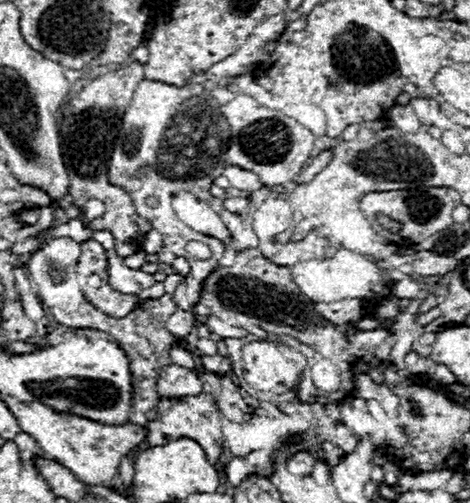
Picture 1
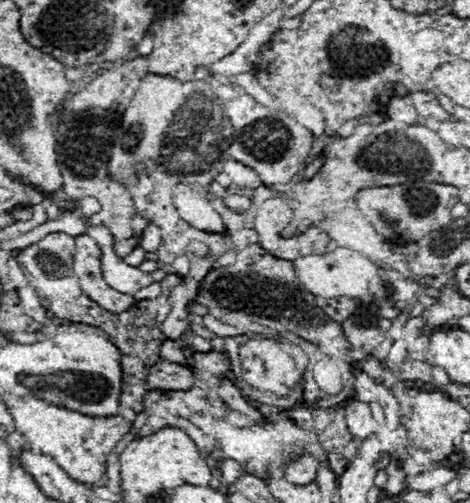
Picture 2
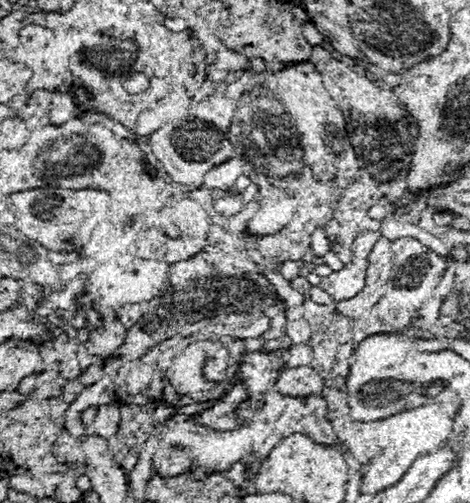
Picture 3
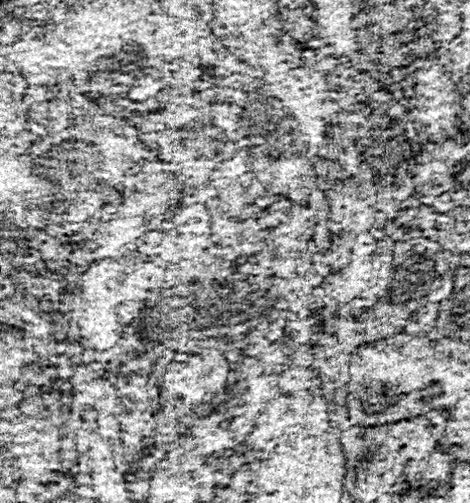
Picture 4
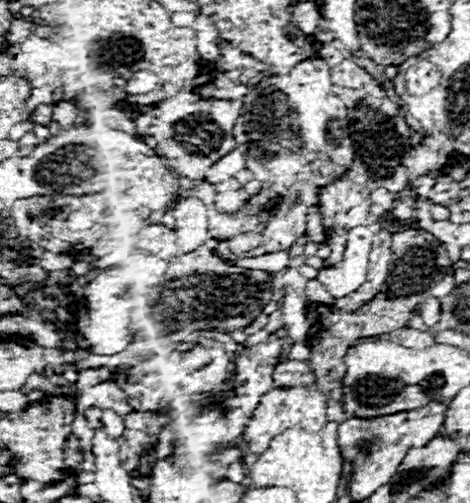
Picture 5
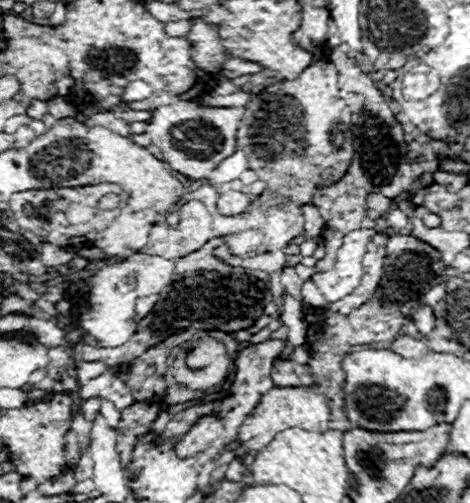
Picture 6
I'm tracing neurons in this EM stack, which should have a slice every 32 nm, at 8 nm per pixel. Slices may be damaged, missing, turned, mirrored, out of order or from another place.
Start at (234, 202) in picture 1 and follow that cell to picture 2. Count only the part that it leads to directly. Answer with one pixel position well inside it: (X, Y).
(239, 204)

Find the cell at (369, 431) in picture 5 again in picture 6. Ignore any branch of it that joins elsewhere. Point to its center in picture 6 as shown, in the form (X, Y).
(379, 464)

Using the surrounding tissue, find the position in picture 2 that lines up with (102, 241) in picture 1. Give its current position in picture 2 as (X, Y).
(98, 238)

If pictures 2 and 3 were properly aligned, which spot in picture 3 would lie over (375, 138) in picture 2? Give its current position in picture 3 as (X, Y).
(89, 140)

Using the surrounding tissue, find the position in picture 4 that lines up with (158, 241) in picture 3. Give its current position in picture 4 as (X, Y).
(158, 242)

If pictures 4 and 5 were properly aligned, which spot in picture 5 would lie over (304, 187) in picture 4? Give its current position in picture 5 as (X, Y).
(299, 183)

